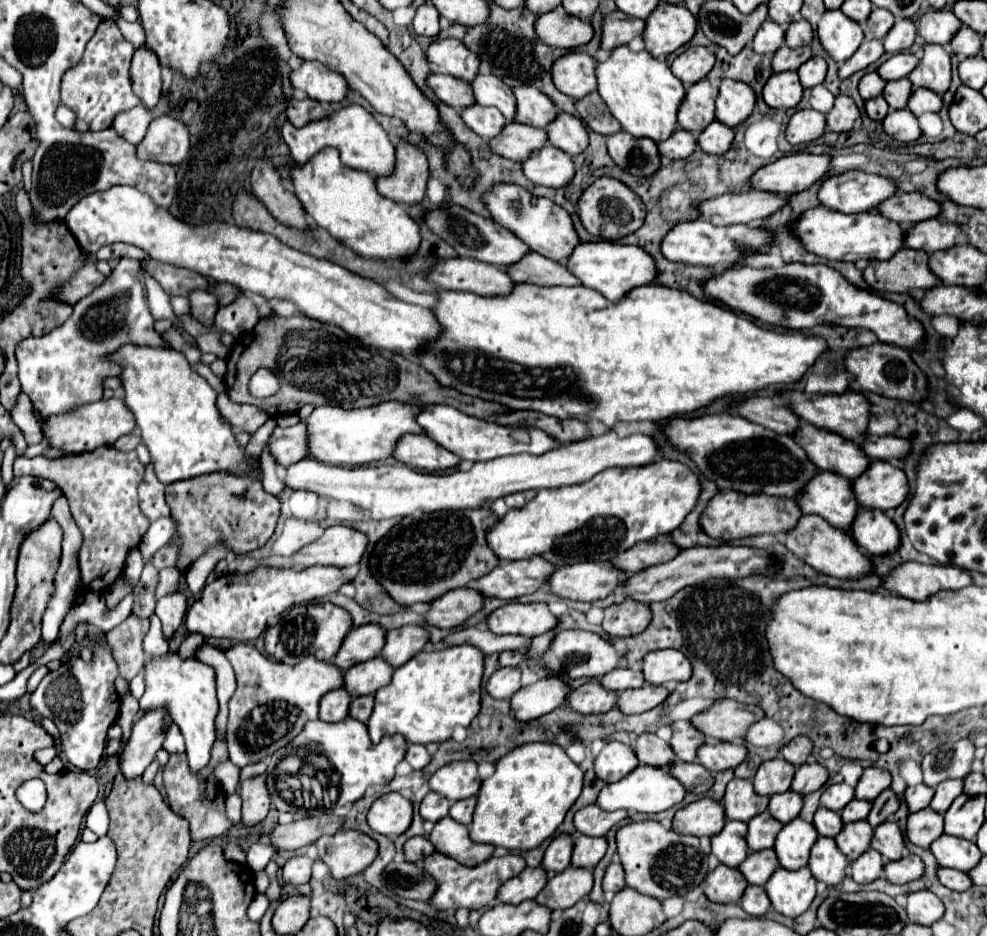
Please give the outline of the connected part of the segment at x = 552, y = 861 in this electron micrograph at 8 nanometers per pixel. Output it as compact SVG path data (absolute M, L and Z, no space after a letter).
M560 834L556 836L542 860L542 868L546 868L548 872L562 872L564 868L570 866L570 858L572 858L572 848L574 848L574 840L570 834Z

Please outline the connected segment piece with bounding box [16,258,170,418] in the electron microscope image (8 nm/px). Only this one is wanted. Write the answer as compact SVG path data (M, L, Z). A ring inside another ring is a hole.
M122 258L102 286L74 304L72 316L60 328L54 328L40 338L26 338L18 344L16 360L20 386L42 418L66 414L76 406L102 400L104 380L120 376L122 372L120 364L112 360L112 354L124 344L170 348L170 344L154 330L144 284L138 280L138 274L140 262Z

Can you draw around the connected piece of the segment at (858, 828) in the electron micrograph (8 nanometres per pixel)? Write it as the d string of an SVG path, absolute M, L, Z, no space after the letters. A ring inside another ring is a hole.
M864 820L864 822L846 824L846 826L842 828L842 832L836 836L838 848L840 848L850 860L856 860L856 858L860 858L864 852L870 850L872 832L874 832L874 828L872 828L866 820Z

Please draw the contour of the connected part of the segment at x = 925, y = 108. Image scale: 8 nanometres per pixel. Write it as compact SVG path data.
M914 88L912 98L908 100L908 108L920 116L924 112L940 112L942 108L942 96L928 90L928 88Z

